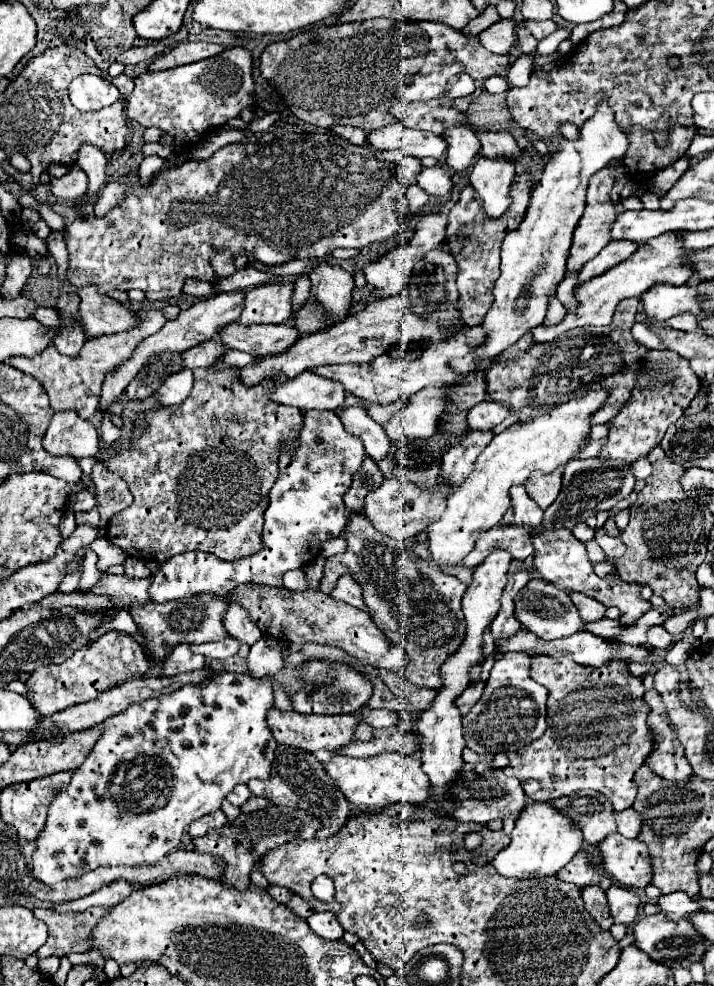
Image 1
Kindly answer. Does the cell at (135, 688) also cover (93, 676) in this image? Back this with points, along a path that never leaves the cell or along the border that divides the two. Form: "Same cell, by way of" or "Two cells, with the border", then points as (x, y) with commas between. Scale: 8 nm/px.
Two cells, with the border (52, 718), (53, 714), (75, 706), (75, 704), (94, 700), (100, 693), (111, 689), (113, 686), (136, 676), (144, 676)

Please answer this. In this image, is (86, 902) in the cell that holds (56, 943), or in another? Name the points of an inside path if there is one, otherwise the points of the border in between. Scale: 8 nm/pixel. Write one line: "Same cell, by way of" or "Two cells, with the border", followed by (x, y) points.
Two cells, with the border (51, 909), (53, 909), (55, 912), (60, 913), (81, 913), (87, 910), (87, 908), (101, 907), (106, 908), (108, 911)

